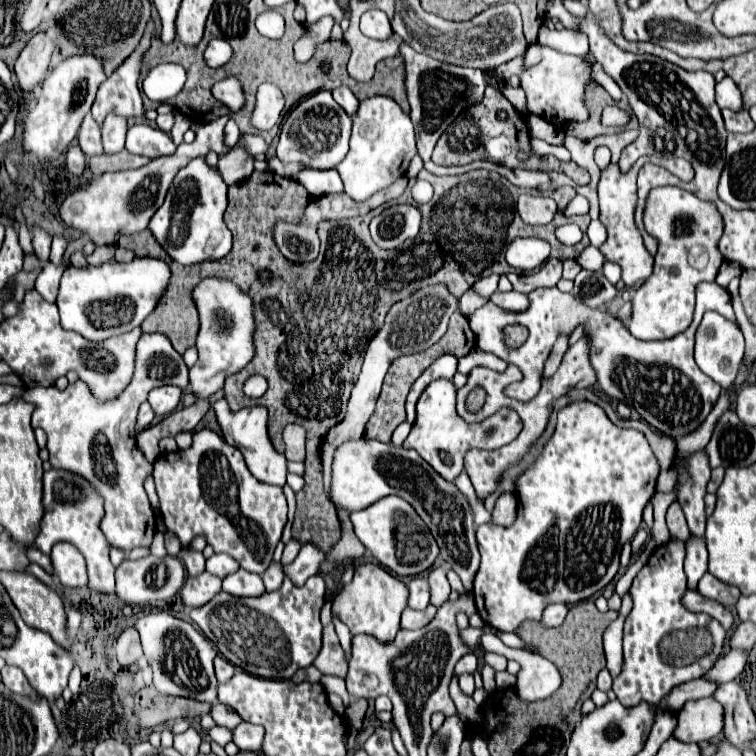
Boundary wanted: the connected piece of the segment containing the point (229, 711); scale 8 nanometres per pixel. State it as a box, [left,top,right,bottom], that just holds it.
[211,704,243,730]

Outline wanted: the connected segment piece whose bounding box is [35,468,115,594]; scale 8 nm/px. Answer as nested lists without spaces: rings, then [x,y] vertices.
[[[49,470],[43,476],[43,508],[45,514],[41,518],[41,530],[35,538],[35,546],[49,554],[55,542],[71,542],[79,548],[79,552],[87,560],[89,570],[89,586],[99,592],[115,592],[115,566],[109,560],[109,542],[99,530],[99,520],[103,516],[103,504],[93,486],[79,476],[73,476],[65,470]]]

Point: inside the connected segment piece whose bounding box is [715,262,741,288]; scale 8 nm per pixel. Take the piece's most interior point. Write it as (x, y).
(727, 272)

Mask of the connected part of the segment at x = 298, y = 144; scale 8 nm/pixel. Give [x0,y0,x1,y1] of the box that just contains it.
[277,90,351,170]

